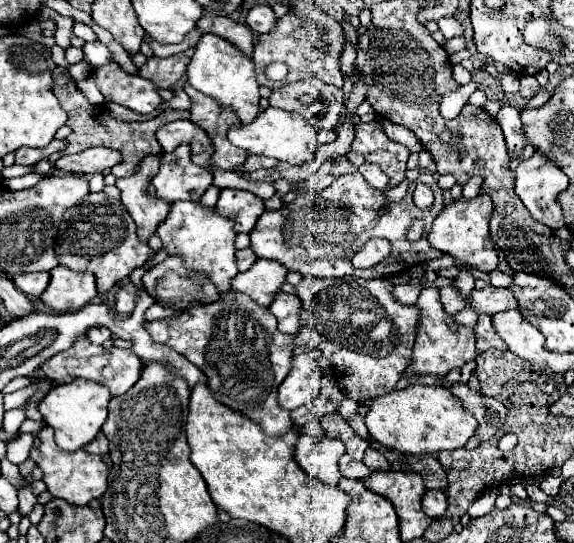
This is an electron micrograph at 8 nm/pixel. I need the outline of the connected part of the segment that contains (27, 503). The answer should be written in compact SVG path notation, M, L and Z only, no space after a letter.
M25 485L17 490L19 505L18 511L22 516L26 516L37 503L37 496L34 495L30 485Z

